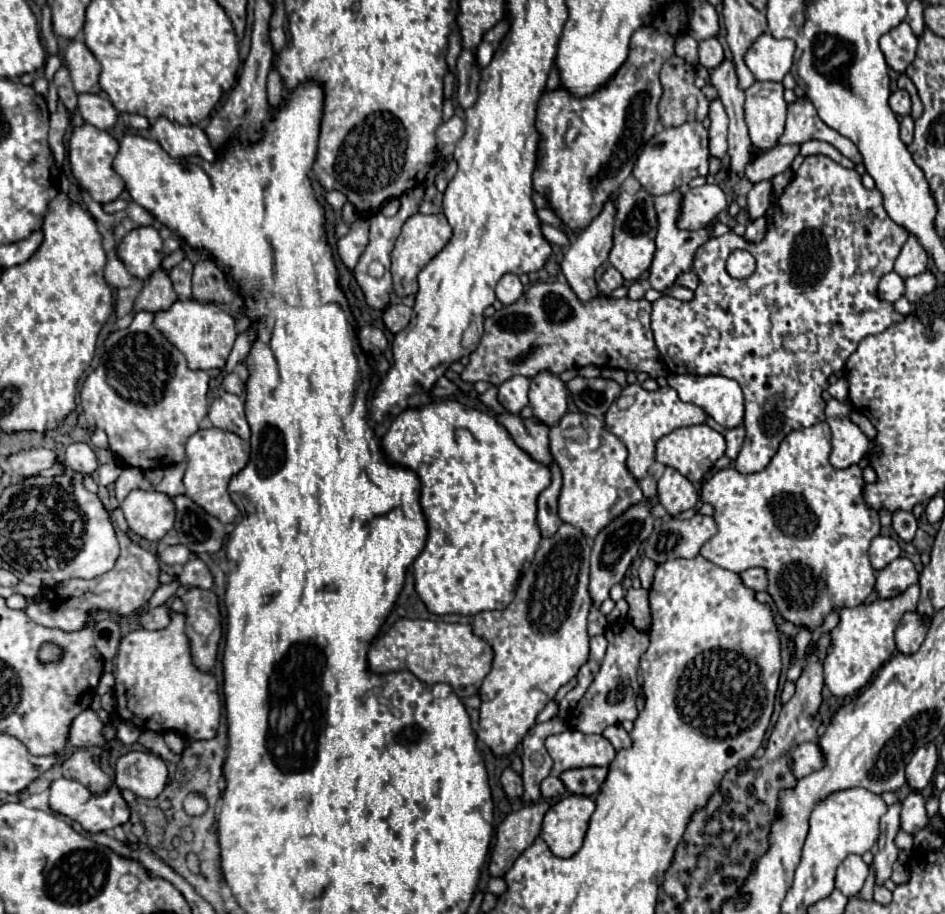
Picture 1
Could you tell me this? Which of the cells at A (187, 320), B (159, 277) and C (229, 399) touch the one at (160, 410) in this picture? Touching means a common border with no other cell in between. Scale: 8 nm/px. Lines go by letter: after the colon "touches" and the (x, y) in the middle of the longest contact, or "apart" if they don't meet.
A: touches (175, 346)
B: touches (144, 311)
C: touches (208, 409)

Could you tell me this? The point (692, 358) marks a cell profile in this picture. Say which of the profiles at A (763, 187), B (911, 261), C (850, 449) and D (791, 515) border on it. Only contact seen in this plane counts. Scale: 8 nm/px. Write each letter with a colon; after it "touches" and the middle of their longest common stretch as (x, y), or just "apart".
A: touches (770, 207)
B: touches (899, 252)
C: touches (824, 412)
D: touches (776, 451)

